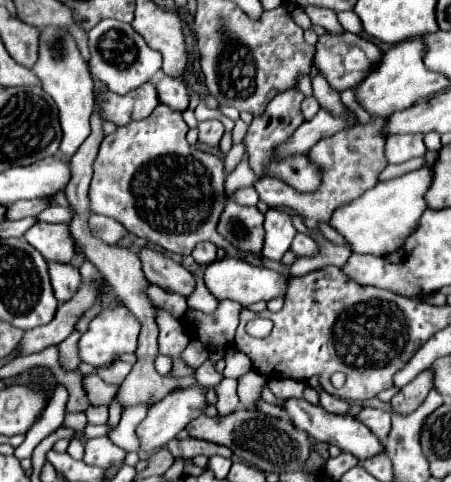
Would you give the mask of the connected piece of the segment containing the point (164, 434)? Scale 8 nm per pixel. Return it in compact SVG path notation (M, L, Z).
M191 385L191 387L179 387L175 391L171 391L167 397L163 397L159 403L155 403L147 417L141 421L141 425L137 427L137 435L141 439L141 451L153 453L157 449L161 449L163 445L167 445L181 429L185 429L185 425L193 419L197 419L199 415L203 415L207 407L207 389L201 385Z

